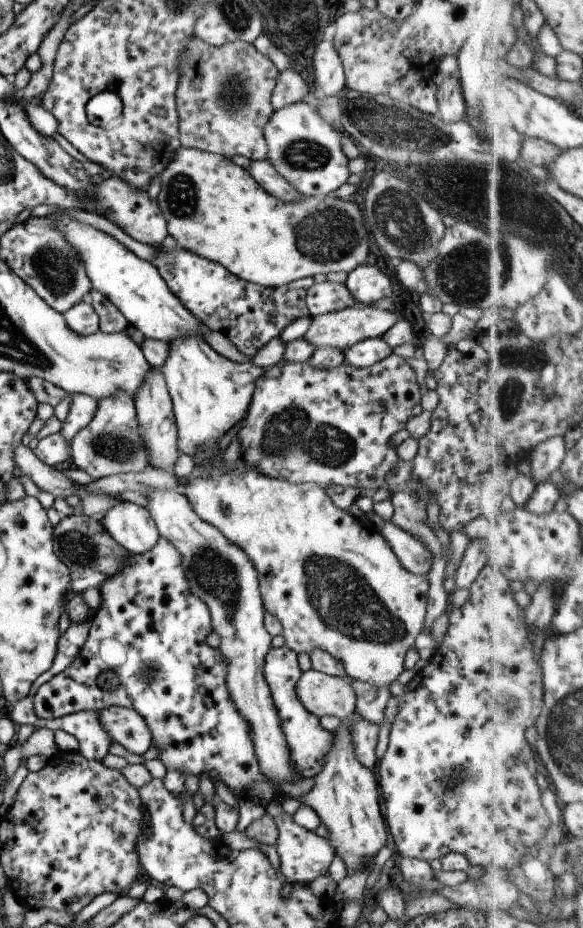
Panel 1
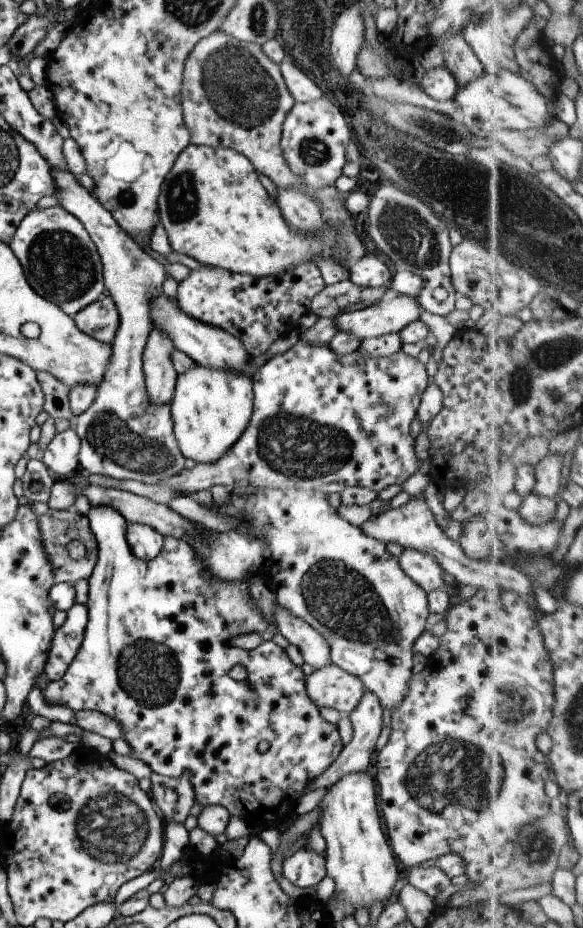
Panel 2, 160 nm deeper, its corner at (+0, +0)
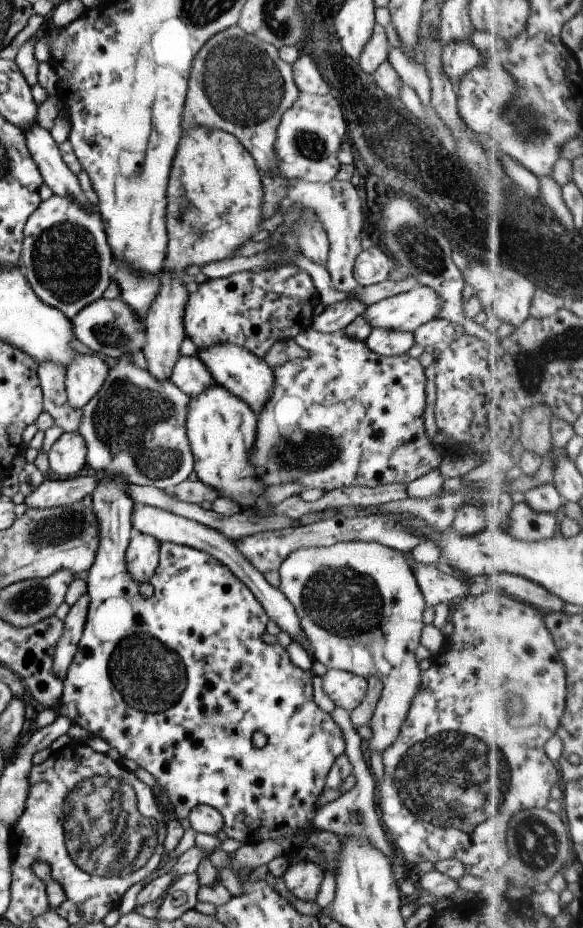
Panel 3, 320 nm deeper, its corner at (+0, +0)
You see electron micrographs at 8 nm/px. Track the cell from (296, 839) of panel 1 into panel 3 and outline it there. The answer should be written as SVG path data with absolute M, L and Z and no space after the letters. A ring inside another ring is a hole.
M308 860L289 864L282 874L285 888L299 900L315 900L323 880L323 871L319 865Z

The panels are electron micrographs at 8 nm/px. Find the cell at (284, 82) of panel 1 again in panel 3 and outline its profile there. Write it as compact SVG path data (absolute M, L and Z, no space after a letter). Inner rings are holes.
M299 54L297 60L290 67L299 93L304 92L319 96L329 94L329 85L319 74L317 63L309 54Z

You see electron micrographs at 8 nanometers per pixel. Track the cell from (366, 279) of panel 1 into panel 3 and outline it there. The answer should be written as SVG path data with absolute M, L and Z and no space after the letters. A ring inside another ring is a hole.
M372 246L361 250L355 257L352 275L359 286L366 287L387 280L386 276L392 264L393 262L381 250Z

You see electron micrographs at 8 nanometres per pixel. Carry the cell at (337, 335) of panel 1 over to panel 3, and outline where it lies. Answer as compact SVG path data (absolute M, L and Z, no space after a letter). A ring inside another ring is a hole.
M419 285L368 305L363 315L373 327L412 333L418 326L437 318L441 308L438 294Z

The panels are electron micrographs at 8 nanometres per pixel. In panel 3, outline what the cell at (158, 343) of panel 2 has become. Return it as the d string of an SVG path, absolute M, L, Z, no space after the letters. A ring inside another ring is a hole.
M191 127L181 134L177 144L177 152L171 162L169 182L166 192L166 253L159 272L160 287L156 297L149 305L144 316L145 344L141 352L147 362L147 372L157 380L170 378L170 372L178 359L179 344L183 342L183 315L188 292L185 283L191 280L185 273L186 266L207 264L231 255L243 244L251 239L258 239L263 235L257 227L265 220L261 214L262 184L260 174L249 152L239 144L239 141L225 131L207 130L203 127Z

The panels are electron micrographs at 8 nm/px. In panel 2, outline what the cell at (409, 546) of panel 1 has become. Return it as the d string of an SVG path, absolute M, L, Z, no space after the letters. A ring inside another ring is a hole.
M403 549L397 560L401 570L426 593L435 589L445 589L444 570L430 554Z

